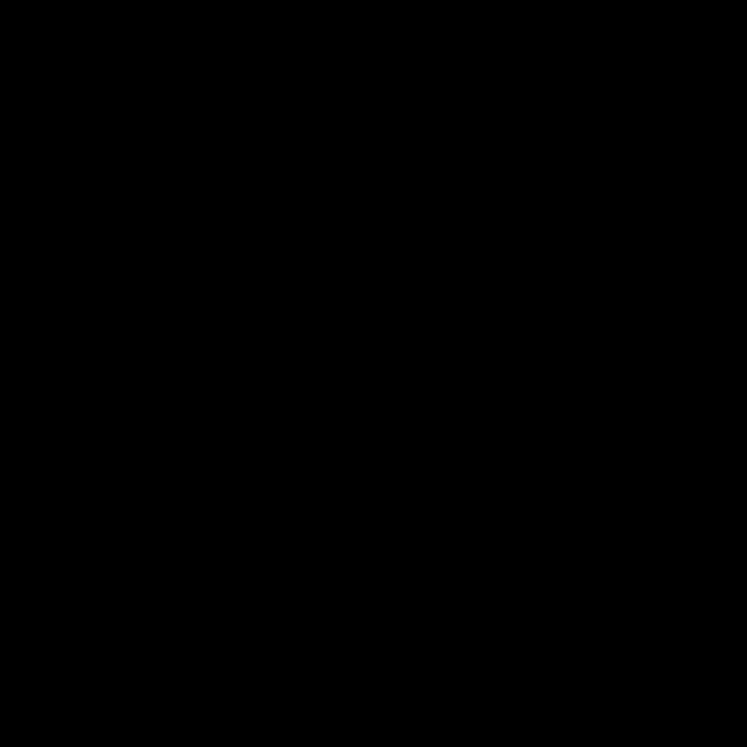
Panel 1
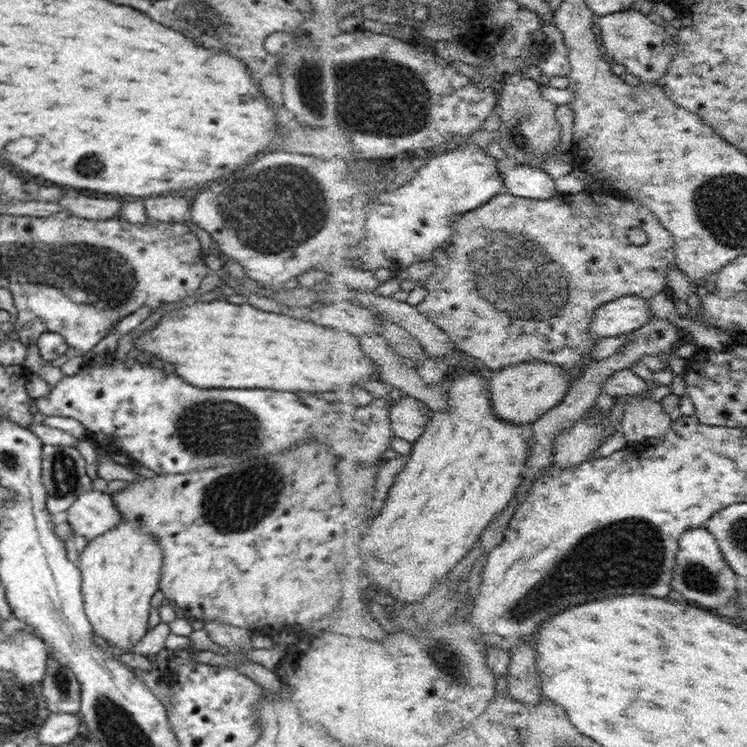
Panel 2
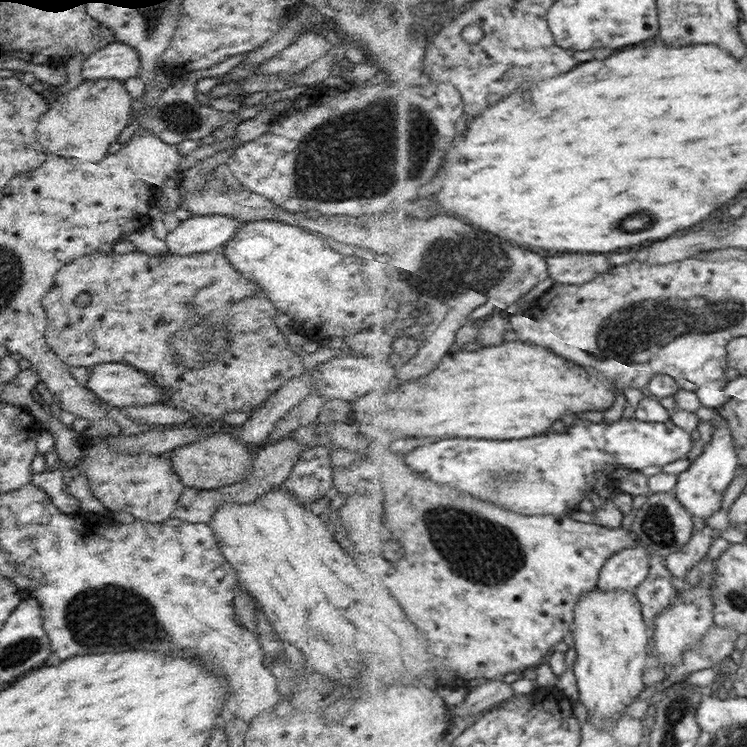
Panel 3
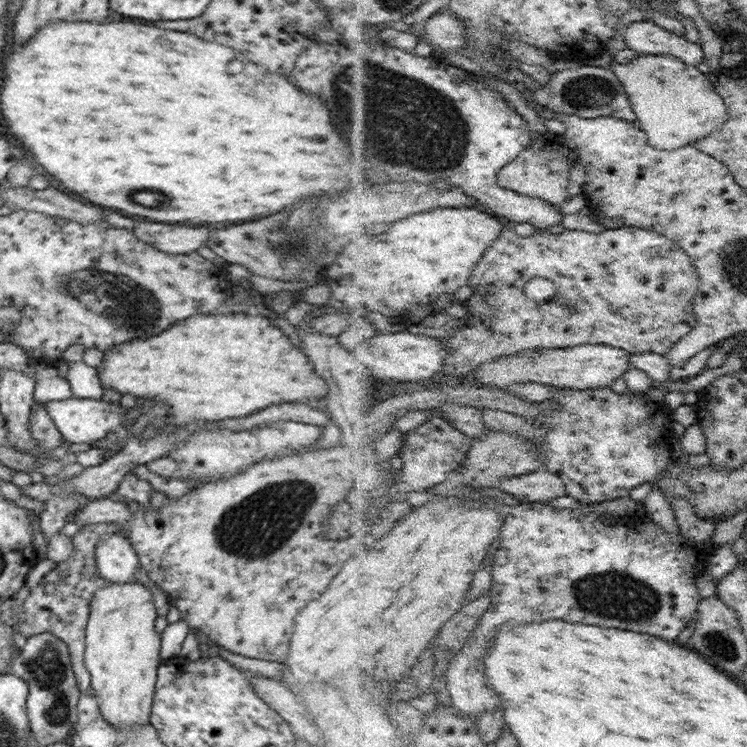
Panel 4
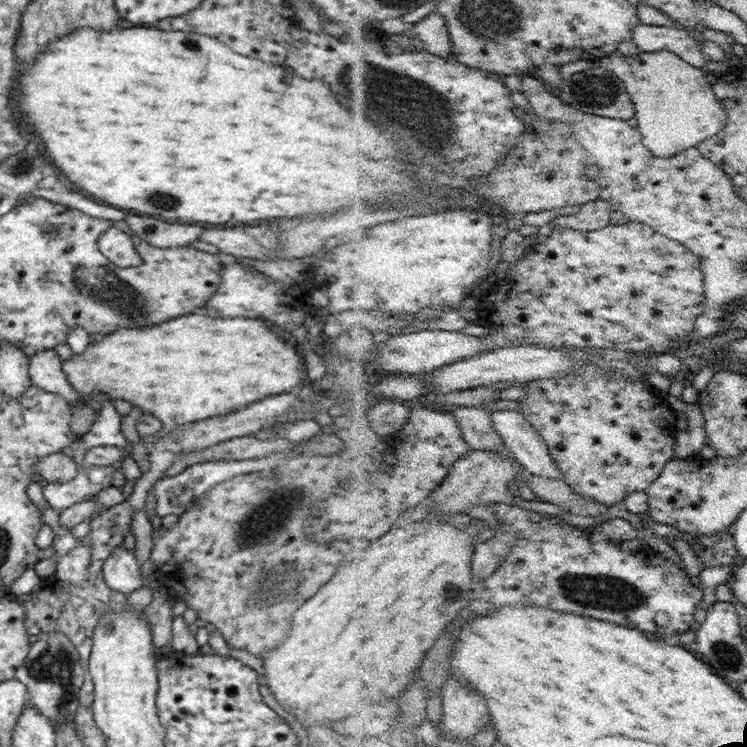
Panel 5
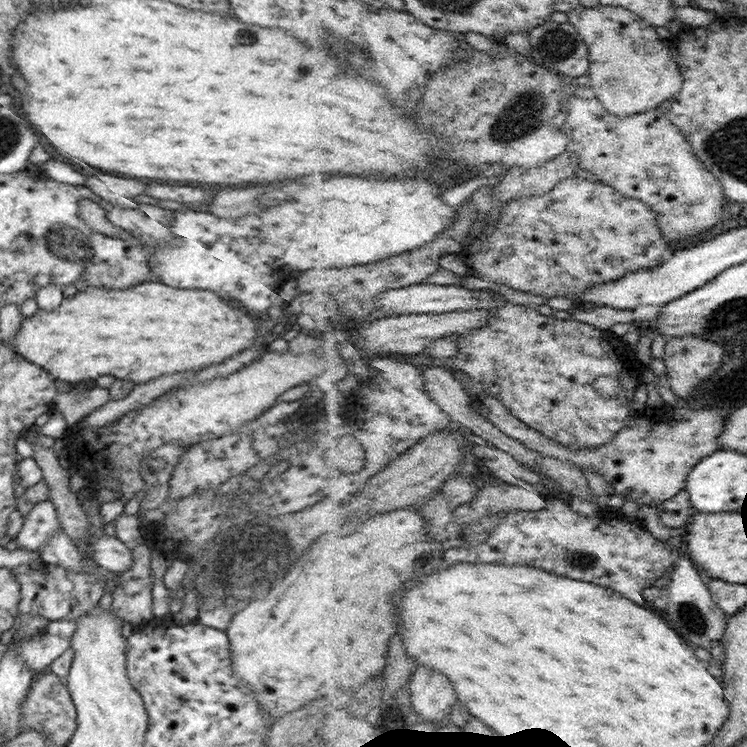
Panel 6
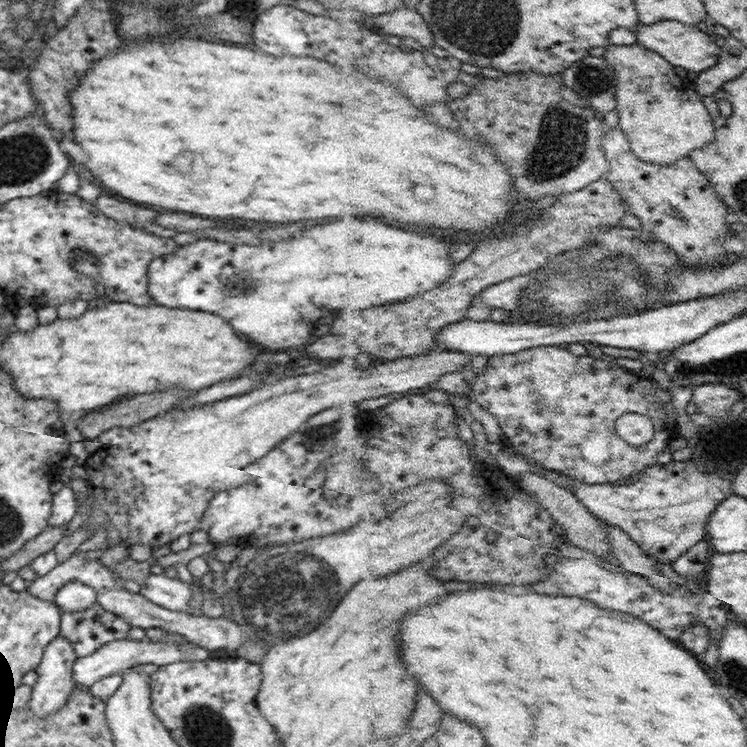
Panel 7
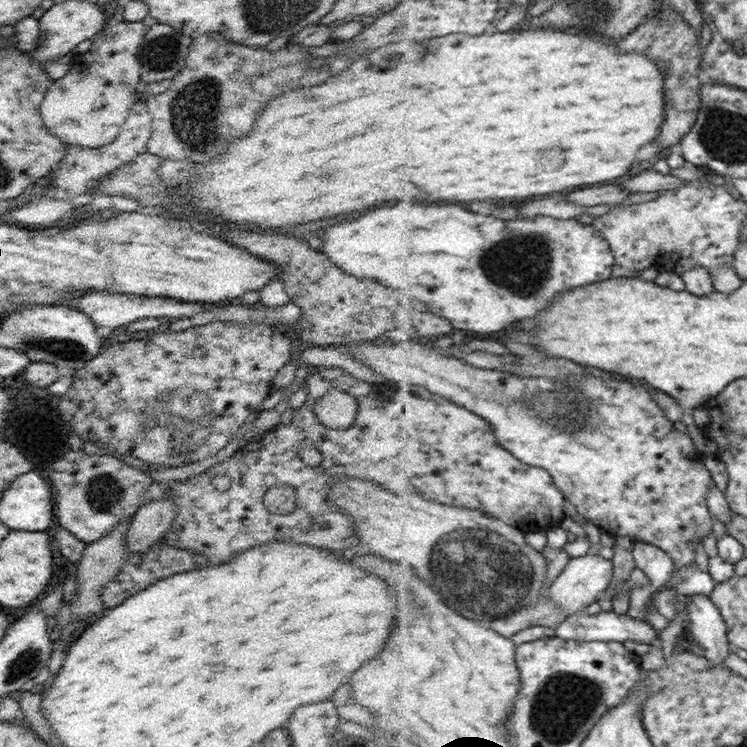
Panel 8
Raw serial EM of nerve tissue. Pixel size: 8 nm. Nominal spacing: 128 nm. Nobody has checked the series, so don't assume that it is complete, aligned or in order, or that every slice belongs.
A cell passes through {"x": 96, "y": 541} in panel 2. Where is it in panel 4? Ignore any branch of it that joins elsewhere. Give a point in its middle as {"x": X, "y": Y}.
{"x": 122, "y": 648}

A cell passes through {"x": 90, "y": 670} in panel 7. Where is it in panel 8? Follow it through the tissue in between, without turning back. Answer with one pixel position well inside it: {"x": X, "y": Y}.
{"x": 580, "y": 626}

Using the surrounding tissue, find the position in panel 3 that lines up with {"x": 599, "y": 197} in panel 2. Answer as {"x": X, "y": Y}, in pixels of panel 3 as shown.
{"x": 116, "y": 261}

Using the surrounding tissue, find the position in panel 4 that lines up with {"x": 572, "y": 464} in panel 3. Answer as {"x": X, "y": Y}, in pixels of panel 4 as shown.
{"x": 162, "y": 440}

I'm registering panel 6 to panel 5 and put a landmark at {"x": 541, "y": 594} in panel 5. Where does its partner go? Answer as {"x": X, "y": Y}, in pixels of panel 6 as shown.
{"x": 516, "y": 561}

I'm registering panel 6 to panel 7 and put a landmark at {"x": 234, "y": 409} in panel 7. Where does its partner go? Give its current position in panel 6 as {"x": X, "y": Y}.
{"x": 217, "y": 382}

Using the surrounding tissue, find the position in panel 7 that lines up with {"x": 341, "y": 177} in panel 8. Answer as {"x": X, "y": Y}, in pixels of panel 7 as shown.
{"x": 413, "y": 197}

